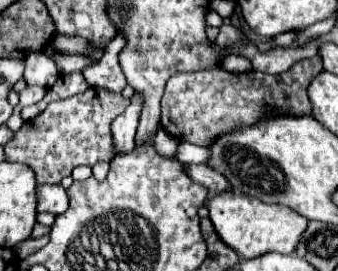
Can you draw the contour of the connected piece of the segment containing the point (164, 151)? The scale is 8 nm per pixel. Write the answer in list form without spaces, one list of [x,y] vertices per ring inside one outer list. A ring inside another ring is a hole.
[[[159,129],[157,131],[157,139],[155,139],[155,149],[157,149],[157,153],[161,153],[161,157],[165,157],[165,159],[173,159],[173,161],[177,161],[177,139],[173,139],[169,133],[165,133],[163,129]]]

